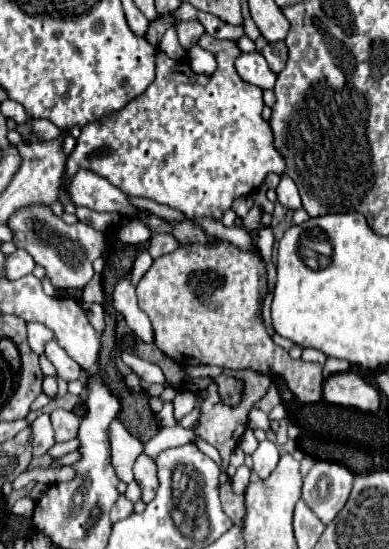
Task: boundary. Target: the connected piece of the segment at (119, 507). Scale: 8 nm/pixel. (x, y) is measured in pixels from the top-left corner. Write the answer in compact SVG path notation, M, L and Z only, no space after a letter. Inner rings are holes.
M121 494L121 496L117 498L117 502L113 504L113 508L111 508L111 522L115 524L117 520L127 518L127 516L131 516L131 514L133 514L133 504Z

